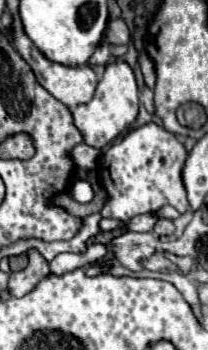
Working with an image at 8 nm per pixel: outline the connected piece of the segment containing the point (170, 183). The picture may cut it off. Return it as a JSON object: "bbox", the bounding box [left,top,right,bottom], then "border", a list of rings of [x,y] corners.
{"bbox":[99,123,191,221],"border":[[[147,123],[129,131],[123,141],[109,147],[101,157],[99,175],[101,183],[109,193],[109,203],[101,209],[103,217],[129,221],[141,213],[155,213],[163,205],[173,205],[179,213],[191,211],[185,187],[181,183],[181,167],[185,163],[187,151],[177,141],[177,137],[155,123]]]}

